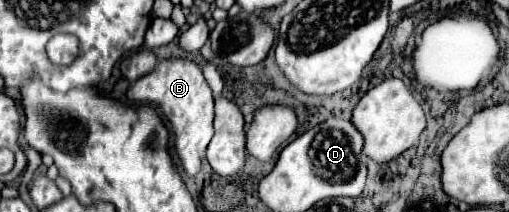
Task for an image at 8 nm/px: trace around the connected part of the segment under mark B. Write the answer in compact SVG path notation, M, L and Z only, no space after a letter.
M164 59L156 65L154 73L140 77L126 93L132 103L150 103L156 105L162 115L170 121L176 153L182 161L182 167L188 177L196 177L202 167L202 157L206 155L206 147L214 135L212 121L214 121L214 99L212 91L198 69L196 63L188 59Z

